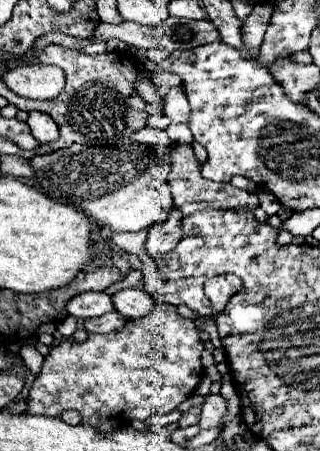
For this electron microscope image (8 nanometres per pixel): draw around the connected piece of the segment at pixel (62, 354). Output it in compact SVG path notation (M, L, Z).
M157 303L151 315L139 321L131 319L121 331L107 335L89 333L85 343L61 341L57 347L53 347L29 391L27 413L59 419L65 411L75 409L81 415L81 423L95 427L99 433L113 433L115 429L129 425L133 419L145 421L151 415L169 413L197 391L203 379L203 349L205 343L195 323L181 317L173 305Z

